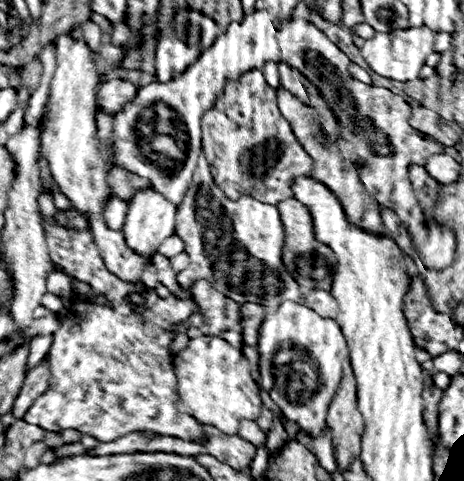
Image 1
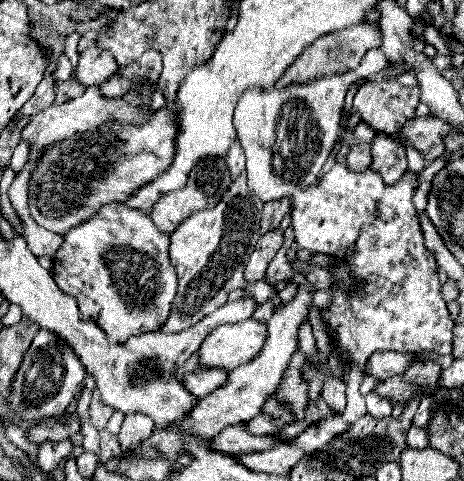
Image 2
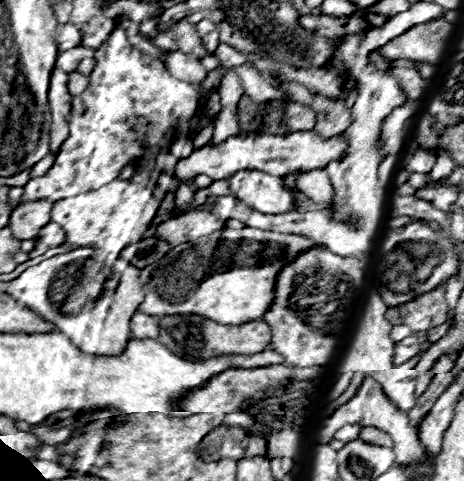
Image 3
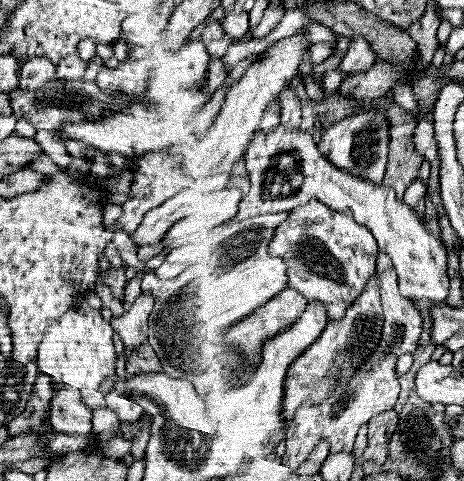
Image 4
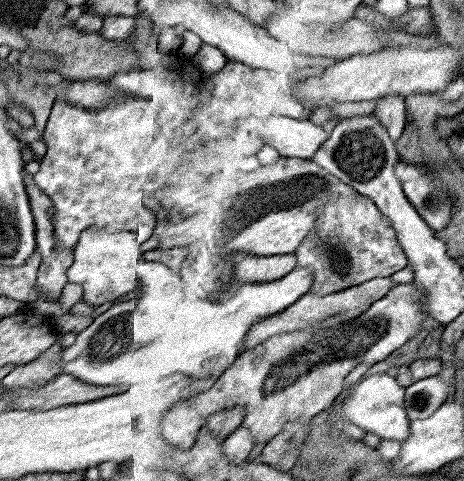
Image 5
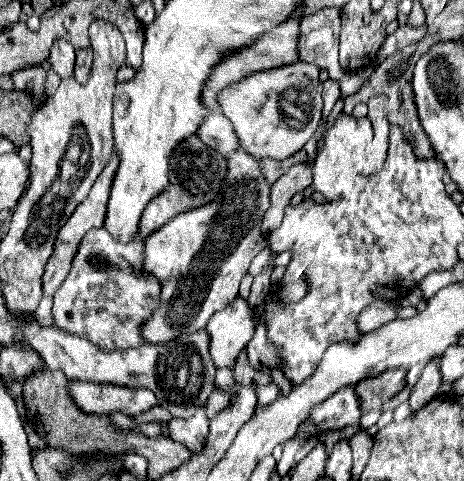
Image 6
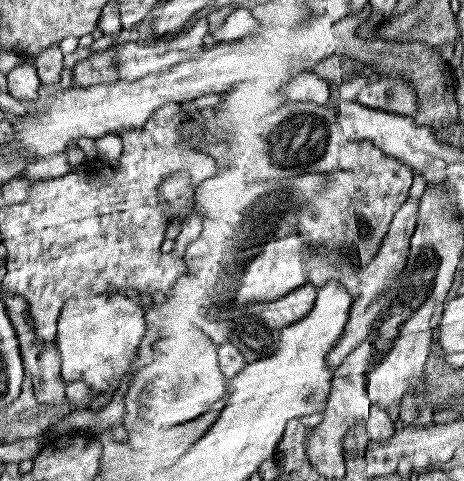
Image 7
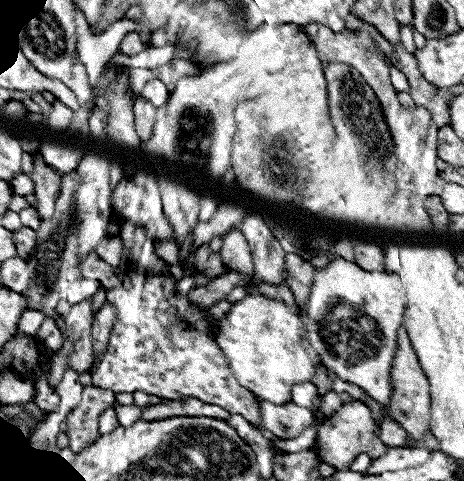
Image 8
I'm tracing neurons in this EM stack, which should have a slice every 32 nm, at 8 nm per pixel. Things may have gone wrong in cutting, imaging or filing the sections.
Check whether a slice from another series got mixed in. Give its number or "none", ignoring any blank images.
none

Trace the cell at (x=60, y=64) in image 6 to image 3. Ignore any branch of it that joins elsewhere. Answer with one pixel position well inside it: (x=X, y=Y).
(x=254, y=475)

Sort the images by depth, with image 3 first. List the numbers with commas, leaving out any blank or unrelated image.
3, 2, 8, 4, 1, 5, 7, 6

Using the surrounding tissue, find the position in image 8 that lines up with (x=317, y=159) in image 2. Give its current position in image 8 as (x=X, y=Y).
(x=327, y=351)

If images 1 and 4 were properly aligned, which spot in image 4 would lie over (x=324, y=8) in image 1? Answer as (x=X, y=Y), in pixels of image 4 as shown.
(x=445, y=324)

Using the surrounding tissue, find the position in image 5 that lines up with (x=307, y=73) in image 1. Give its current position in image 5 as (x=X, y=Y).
(x=363, y=319)

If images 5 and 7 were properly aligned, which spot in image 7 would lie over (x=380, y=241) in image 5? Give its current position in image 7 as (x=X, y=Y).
(x=374, y=172)

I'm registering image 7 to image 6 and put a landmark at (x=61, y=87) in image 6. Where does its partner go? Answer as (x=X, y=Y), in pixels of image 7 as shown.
(x=384, y=403)

